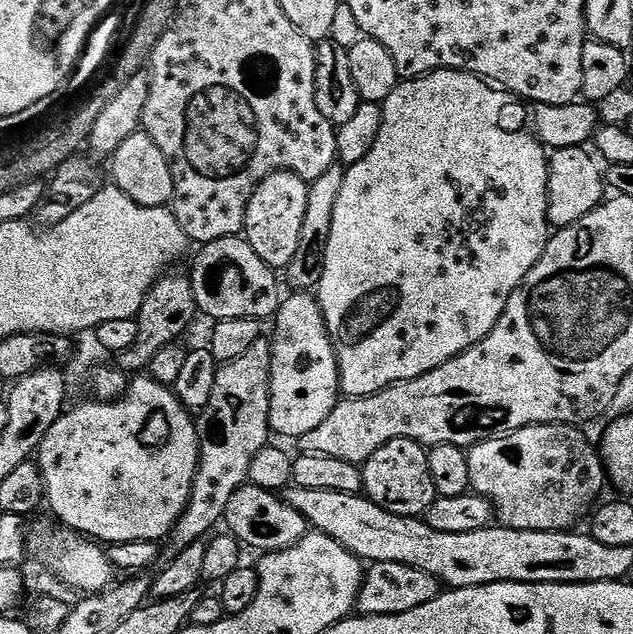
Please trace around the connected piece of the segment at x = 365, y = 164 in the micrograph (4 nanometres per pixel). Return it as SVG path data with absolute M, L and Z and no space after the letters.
M434 71L428 75L422 75L420 79L405 79L400 82L399 86L393 89L393 93L389 93L387 100L381 104L383 108L383 116L381 117L381 133L377 133L377 141L373 141L373 149L369 149L369 157L365 157L365 161L357 161L357 165L346 168L343 172L343 180L341 181L341 194L337 196L337 206L333 209L333 229L329 229L329 245L325 249L325 257L323 258L323 272L321 273L321 281L317 288L317 298L319 308L325 317L325 325L327 332L331 338L331 344L335 350L337 357L337 365L339 366L339 385L344 396L360 399L366 395L372 395L378 391L384 391L386 387L393 386L394 383L401 383L409 379L416 379L425 373L429 373L433 369L437 369L441 365L445 365L445 361L449 361L453 357L457 357L465 349L469 349L473 345L477 345L485 337L489 337L491 330L497 325L497 321L501 317L501 313L505 313L505 305L509 305L509 297L513 297L513 293L521 285L521 281L529 273L529 269L533 269L533 265L539 263L539 258L545 253L547 248L547 240L549 238L549 224L547 221L547 182L549 181L549 173L547 172L547 164L549 162L548 148L544 147L534 134L523 131L510 131L517 119L511 113L520 111L522 102L518 96L511 94L487 83L472 71Z

